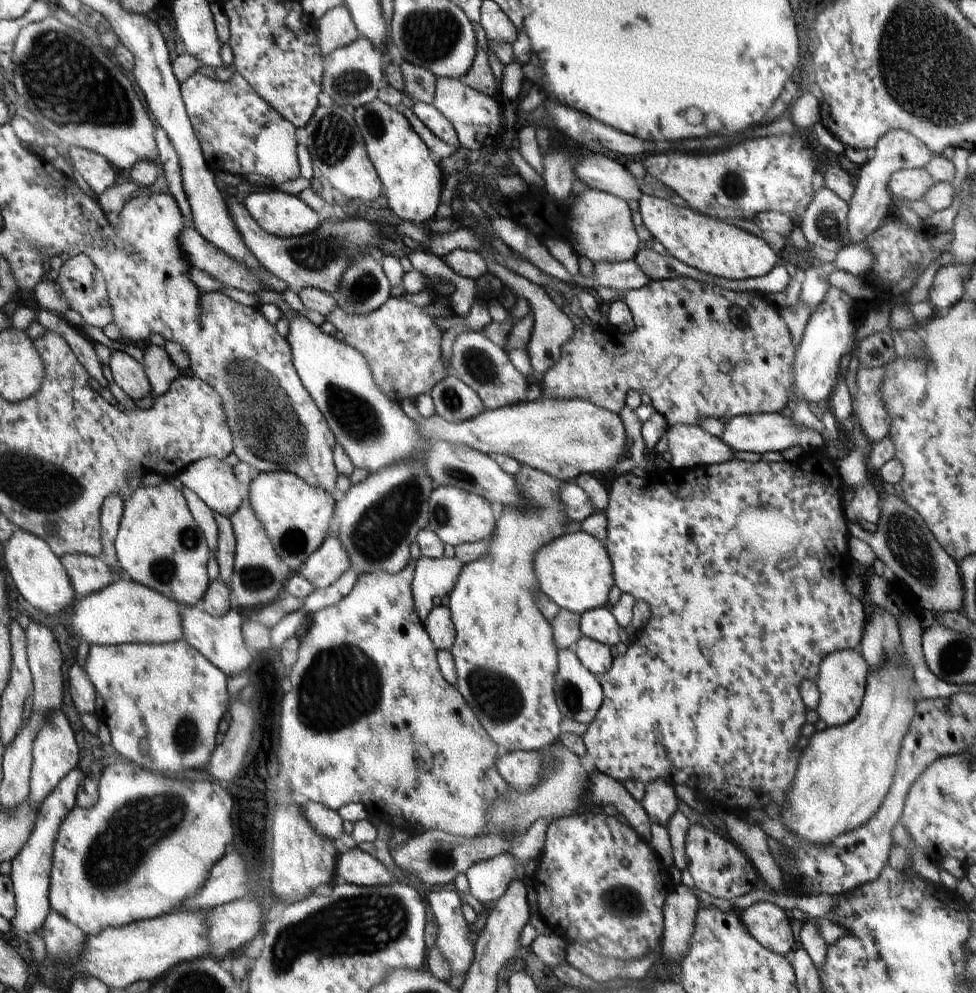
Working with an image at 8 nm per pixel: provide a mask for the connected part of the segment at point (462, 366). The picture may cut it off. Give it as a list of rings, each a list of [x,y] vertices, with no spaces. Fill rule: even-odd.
[[[464,331],[458,335],[453,343],[449,368],[452,376],[458,377],[478,394],[486,411],[524,403],[528,394],[530,386],[528,378],[514,368],[506,350],[492,343],[484,332]]]

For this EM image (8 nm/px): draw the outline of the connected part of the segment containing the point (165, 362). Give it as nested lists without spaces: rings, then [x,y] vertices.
[[[148,346],[144,354],[144,372],[152,387],[154,397],[164,395],[169,391],[172,381],[180,376],[180,369],[172,363],[165,347]]]

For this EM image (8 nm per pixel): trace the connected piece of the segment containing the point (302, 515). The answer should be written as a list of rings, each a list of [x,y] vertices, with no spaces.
[[[288,471],[260,473],[249,484],[247,499],[289,574],[300,570],[304,561],[320,548],[328,531],[334,528],[336,502],[332,496]]]

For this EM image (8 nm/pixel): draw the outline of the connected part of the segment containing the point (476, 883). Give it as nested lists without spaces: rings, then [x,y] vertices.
[[[502,853],[491,859],[473,864],[466,872],[470,894],[482,904],[497,901],[504,896],[507,886],[514,880],[531,883],[521,865],[512,855]]]

